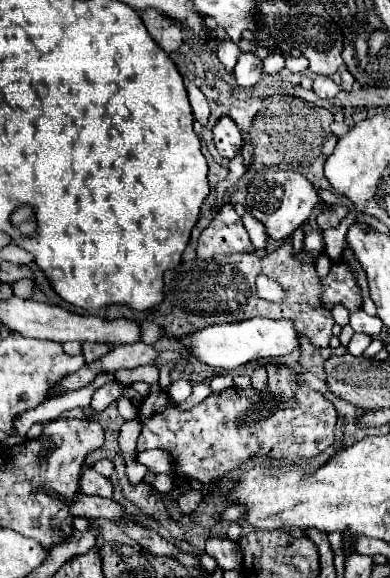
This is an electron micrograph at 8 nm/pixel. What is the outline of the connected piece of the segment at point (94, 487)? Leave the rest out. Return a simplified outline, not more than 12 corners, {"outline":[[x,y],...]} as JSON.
{"outline":[[83,470],[81,494],[111,498],[113,486],[99,472]]}

